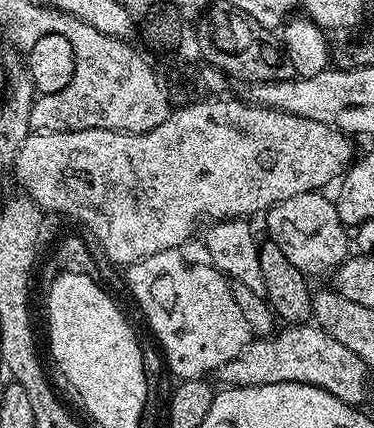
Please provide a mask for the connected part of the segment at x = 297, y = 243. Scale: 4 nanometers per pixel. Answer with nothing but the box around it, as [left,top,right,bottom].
[265,190,352,272]

